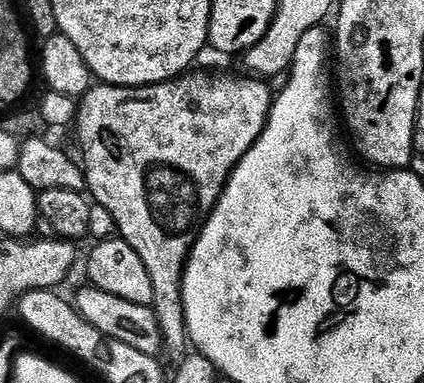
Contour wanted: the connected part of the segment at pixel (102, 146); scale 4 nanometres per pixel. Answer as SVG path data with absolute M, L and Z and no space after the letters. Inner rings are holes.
M183 75L160 85L140 85L137 89L95 83L77 105L86 188L94 204L115 220L121 240L141 255L141 263L145 263L145 271L153 279L155 318L168 350L189 345L183 310L183 266L187 254L205 218L219 202L227 178L263 134L273 104L273 93L263 86L266 84L262 80L215 77L210 81L207 77L191 76Z

